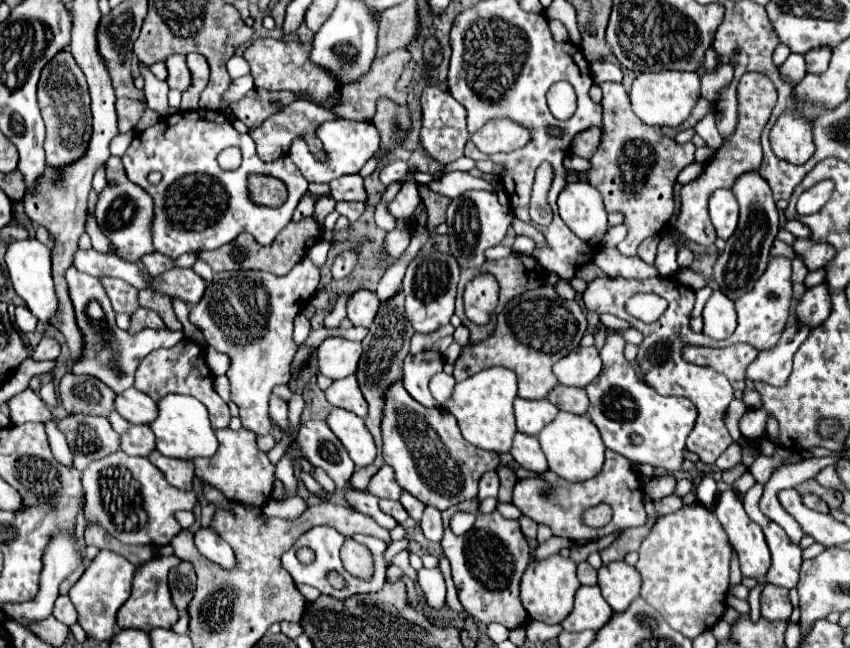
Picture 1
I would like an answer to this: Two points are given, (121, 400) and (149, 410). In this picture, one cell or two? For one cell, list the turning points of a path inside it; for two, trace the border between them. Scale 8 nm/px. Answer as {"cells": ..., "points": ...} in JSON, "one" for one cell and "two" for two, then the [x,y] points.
{"cells":"one","points":[[135,407]]}

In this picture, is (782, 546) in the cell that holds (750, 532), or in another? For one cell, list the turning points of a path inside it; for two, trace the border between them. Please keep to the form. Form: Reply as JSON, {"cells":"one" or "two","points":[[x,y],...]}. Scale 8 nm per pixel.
{"cells":"two","points":[[741,498],[748,517],[751,517],[752,521],[762,528],[771,553],[771,565],[766,576]]}

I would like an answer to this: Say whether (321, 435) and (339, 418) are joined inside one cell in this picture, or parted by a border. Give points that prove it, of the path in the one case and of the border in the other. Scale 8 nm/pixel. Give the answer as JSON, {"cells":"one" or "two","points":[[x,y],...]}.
{"cells":"two","points":[[326,422],[328,427],[334,432],[334,435],[344,445],[350,459],[355,463],[355,468]]}

